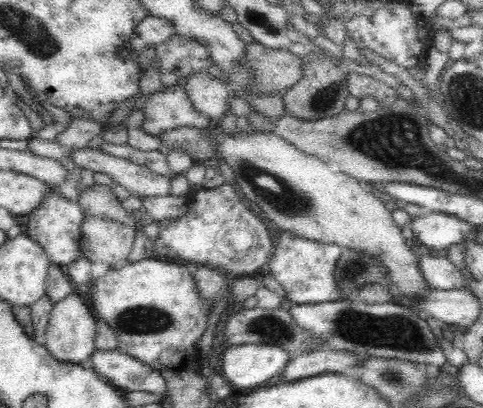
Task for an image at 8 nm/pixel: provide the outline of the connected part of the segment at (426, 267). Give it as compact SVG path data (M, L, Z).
M410 242L409 248L417 256L417 266L423 280L436 289L453 290L465 287L465 279L449 258L438 257L436 253L424 249L417 242Z

